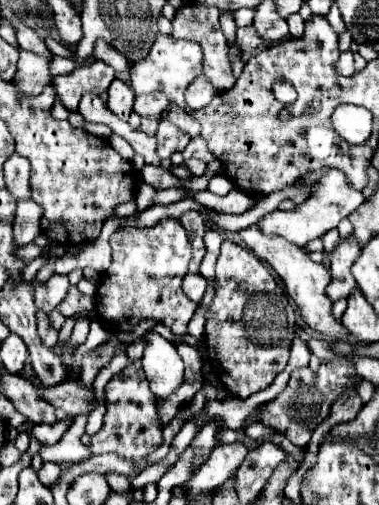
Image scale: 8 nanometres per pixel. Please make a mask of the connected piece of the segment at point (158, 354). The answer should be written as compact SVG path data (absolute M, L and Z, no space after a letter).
M148 333L146 339L148 345L142 355L146 379L150 381L150 389L156 397L168 397L184 381L184 363L174 343L166 341L158 333Z

